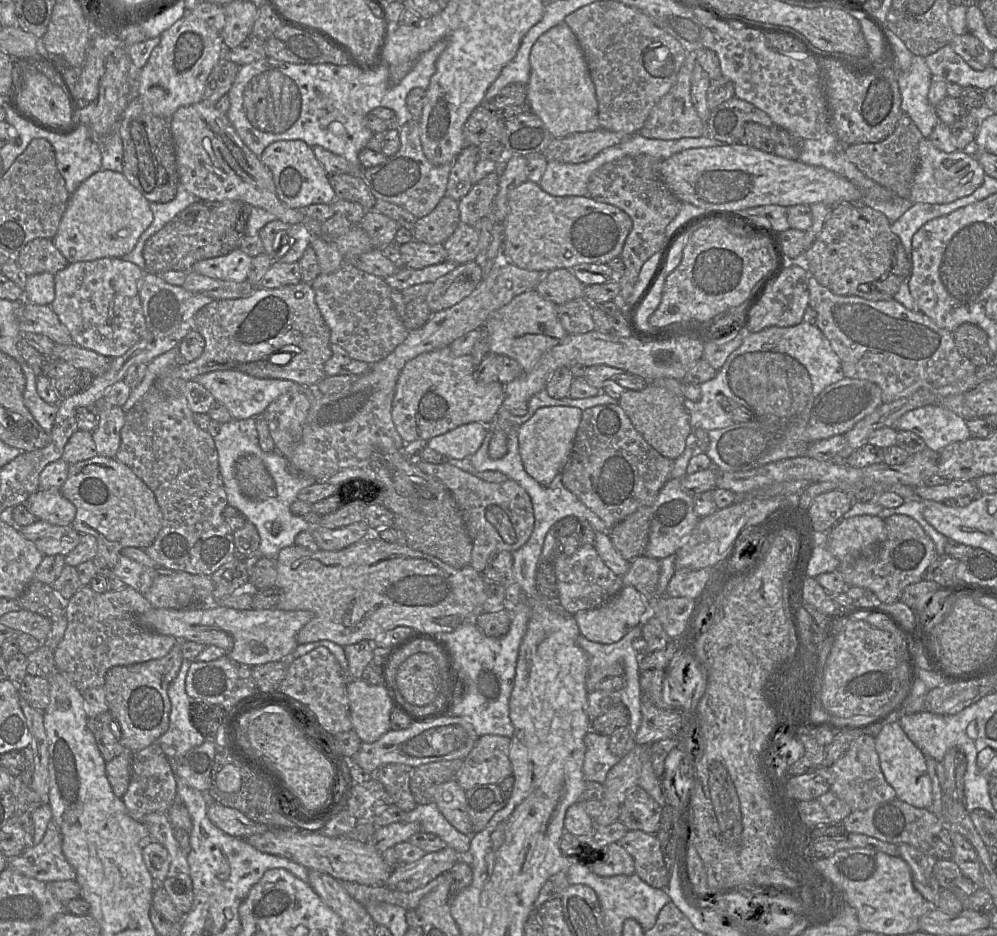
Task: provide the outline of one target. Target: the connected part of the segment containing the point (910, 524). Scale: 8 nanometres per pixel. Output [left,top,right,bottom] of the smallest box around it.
[837,514,936,604]

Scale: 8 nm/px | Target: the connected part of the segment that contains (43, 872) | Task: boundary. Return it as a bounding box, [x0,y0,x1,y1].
[7,820,76,882]

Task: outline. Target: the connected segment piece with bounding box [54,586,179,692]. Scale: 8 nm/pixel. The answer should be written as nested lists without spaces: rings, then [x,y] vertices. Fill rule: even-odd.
[[[82,586],[65,602],[67,628],[54,651],[55,670],[81,692],[103,687],[107,672],[115,666],[128,666],[165,657],[179,641],[139,624],[139,616],[154,608],[147,598],[132,587],[104,593]]]

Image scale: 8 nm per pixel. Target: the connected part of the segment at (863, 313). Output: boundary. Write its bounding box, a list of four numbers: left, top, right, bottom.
[808,272,976,403]

